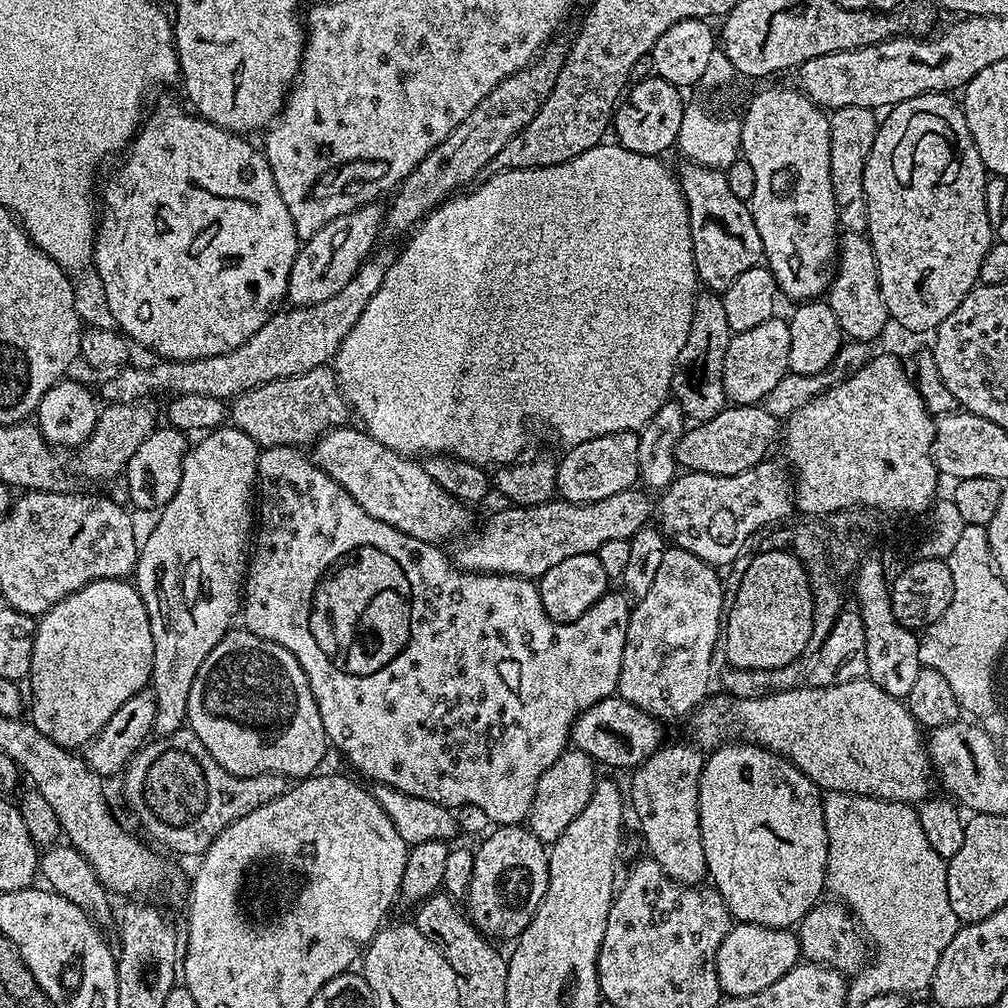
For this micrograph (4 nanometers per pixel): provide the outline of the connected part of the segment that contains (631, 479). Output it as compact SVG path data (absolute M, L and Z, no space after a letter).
M615 432L602 434L602 438L590 438L590 442L573 444L556 465L556 491L559 499L572 504L589 504L610 494L633 487L640 479L638 466L638 442L636 432Z

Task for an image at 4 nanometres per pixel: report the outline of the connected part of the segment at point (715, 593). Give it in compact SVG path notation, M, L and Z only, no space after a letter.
M668 546L664 549L664 557L662 558L662 566L658 566L658 575L655 576L654 582L650 585L650 590L644 596L639 597L635 601L632 613L630 614L630 622L626 630L626 646L622 654L622 670L618 674L618 682L616 683L616 692L625 700L634 706L638 706L643 712L649 712L651 716L655 716L661 722L667 720L680 720L691 717L692 713L708 699L712 684L712 655L717 655L718 641L722 636L722 617L726 612L726 596L724 600L724 588L720 585L720 576L715 567L706 562L702 562L702 558L698 558L694 554L690 554L690 550L682 550L675 546Z

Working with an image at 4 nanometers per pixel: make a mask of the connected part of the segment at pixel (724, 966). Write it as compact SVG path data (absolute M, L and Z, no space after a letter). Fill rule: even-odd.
M737 923L726 938L722 938L722 946L718 946L716 965L721 993L725 997L758 994L758 990L774 986L774 982L796 967L800 959L800 937L795 931Z

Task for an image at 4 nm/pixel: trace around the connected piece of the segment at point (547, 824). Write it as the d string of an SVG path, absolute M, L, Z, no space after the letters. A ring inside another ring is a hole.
M572 746L560 755L558 762L554 762L550 770L546 770L546 774L542 774L542 778L538 778L526 826L545 846L551 846L558 838L562 838L562 830L566 830L566 826L570 826L570 822L574 822L574 818L578 818L578 814L586 810L590 794L594 794L594 786L598 779L596 771L596 761Z

